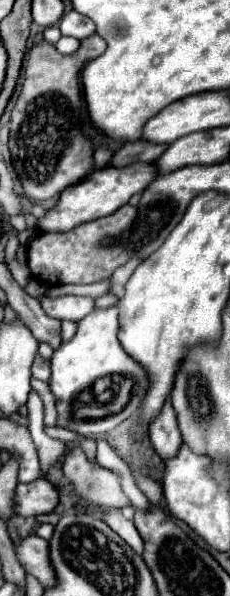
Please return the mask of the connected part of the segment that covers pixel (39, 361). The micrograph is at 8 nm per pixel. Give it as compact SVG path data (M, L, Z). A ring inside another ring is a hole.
M37 356L37 358L35 358L35 362L33 362L33 378L43 380L43 382L49 382L49 378L51 378L49 360L43 360L41 356Z

